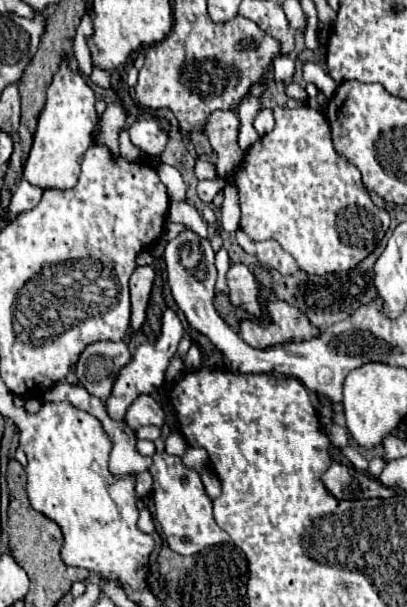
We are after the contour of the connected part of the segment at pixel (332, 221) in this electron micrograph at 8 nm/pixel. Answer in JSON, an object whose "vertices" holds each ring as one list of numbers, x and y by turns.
{"vertices":[[309,106,295,110,277,108,275,128,247,150,243,164,233,176,241,196,239,228,253,240,277,240,307,274,329,274,355,268,375,250,389,228,389,214,371,202,359,170,335,152,325,116]]}

